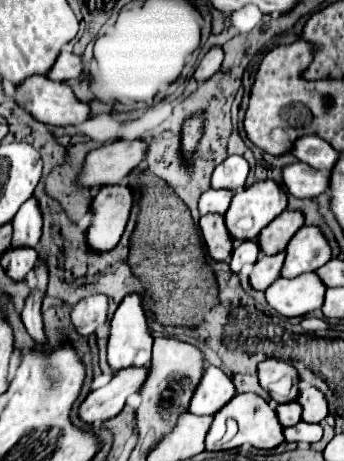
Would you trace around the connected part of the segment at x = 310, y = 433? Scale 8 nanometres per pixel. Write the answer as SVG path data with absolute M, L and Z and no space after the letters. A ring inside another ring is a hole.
M298 422L296 426L284 428L284 436L286 442L308 442L314 444L322 438L322 426L320 424L306 424L306 422Z

